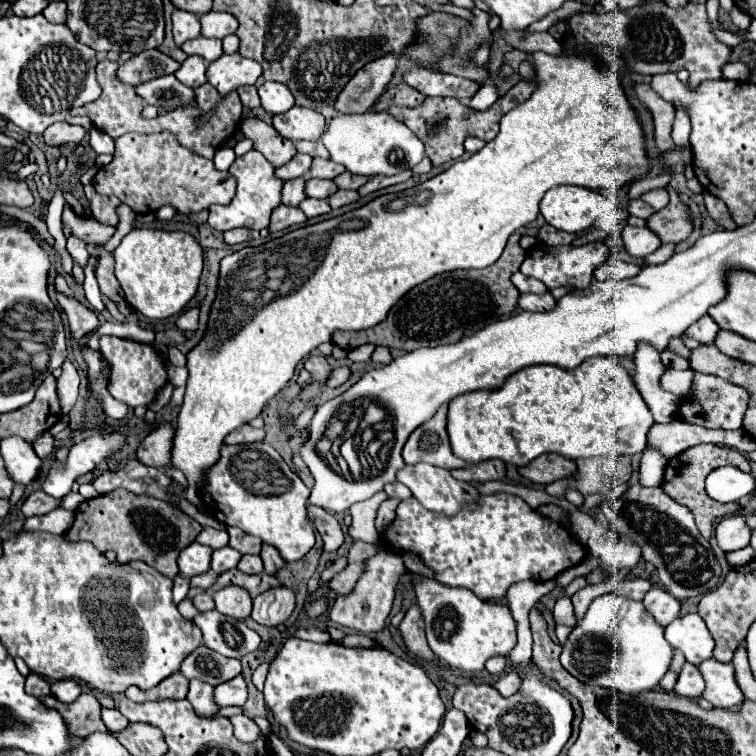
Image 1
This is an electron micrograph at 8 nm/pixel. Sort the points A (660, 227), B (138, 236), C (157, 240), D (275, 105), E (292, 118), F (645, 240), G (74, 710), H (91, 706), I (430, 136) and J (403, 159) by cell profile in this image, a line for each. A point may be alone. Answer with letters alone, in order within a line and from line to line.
A
B C
D
E
F
G H
I
J

